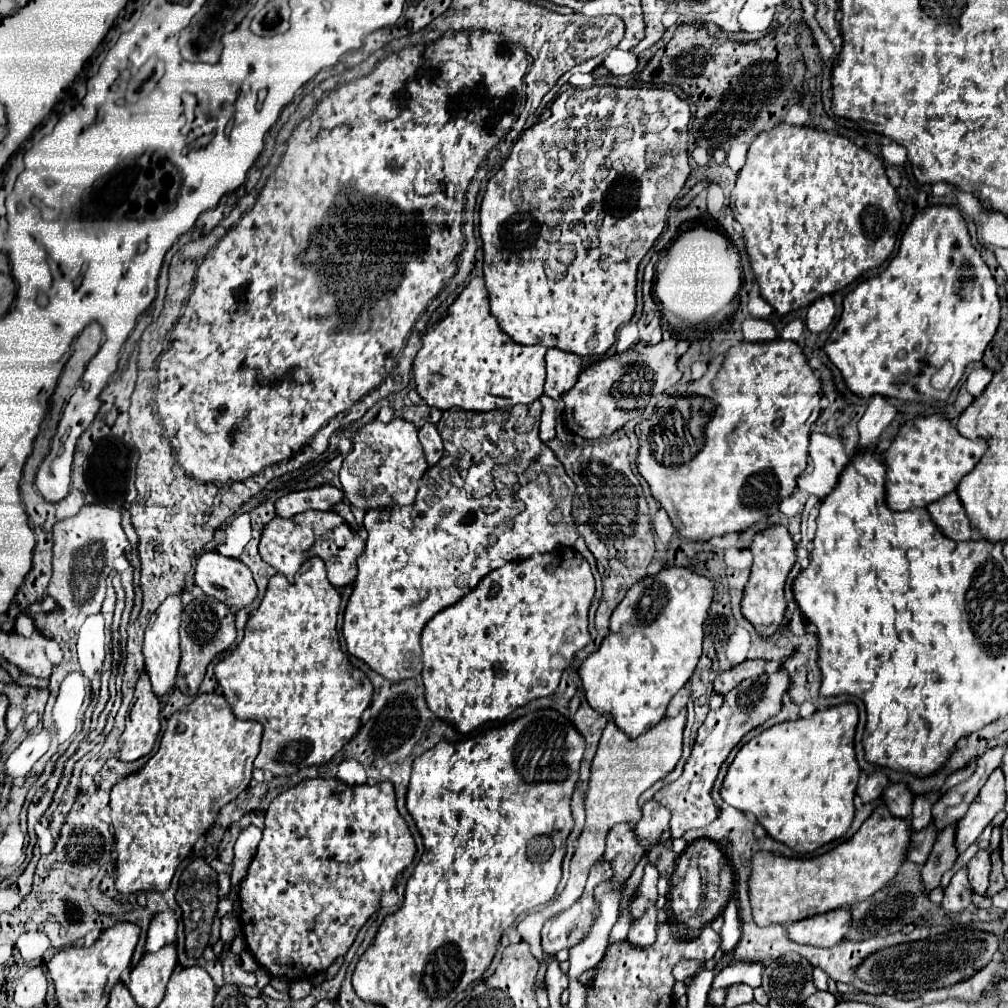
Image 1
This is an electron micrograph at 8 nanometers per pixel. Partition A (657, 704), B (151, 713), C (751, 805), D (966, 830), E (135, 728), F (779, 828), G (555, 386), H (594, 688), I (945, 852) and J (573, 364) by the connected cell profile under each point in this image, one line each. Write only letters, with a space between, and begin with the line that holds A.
A H
B E
C F
D
G J
I

